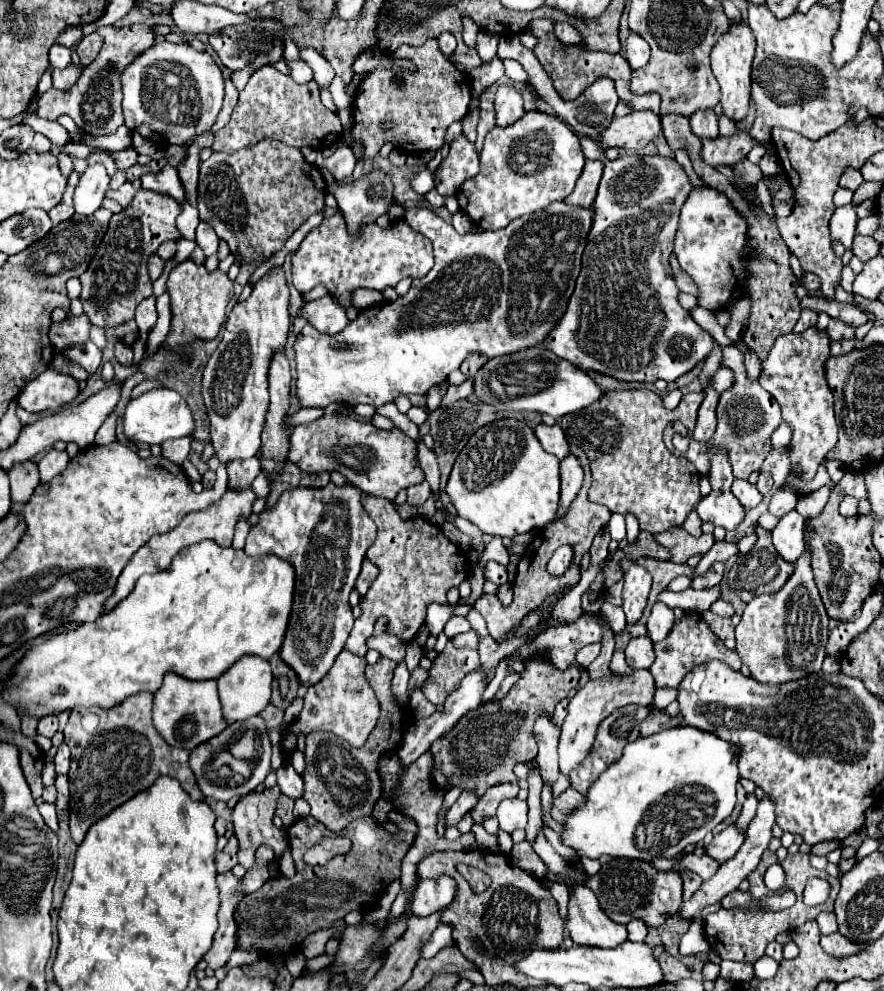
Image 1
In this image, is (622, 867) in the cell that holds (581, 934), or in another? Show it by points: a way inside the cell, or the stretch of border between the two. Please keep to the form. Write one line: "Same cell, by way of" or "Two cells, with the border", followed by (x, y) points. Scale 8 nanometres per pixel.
Two cells, with the border (571, 885), (581, 884), (591, 888), (598, 899), (602, 912), (610, 920), (618, 924), (627, 925)

